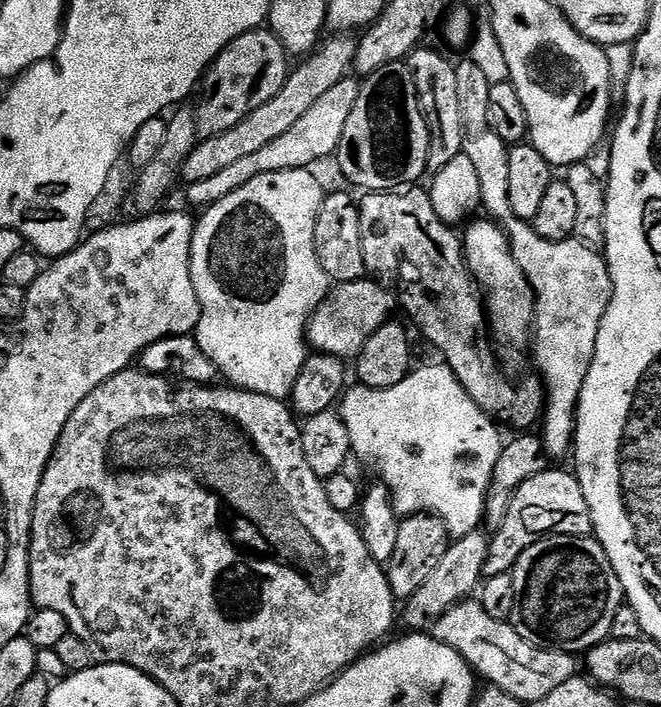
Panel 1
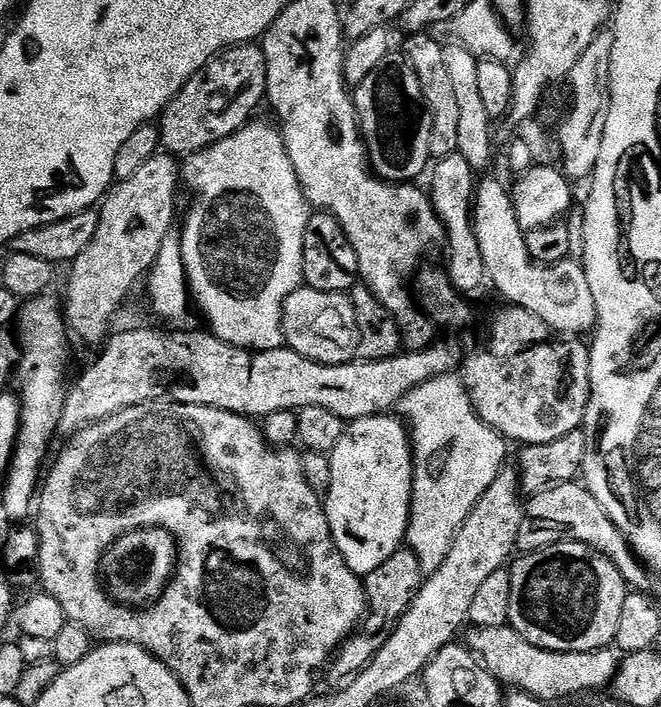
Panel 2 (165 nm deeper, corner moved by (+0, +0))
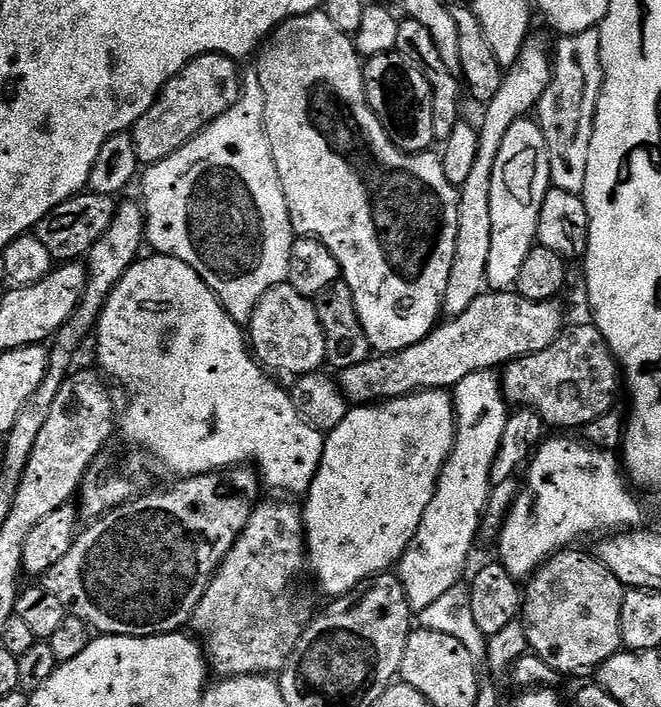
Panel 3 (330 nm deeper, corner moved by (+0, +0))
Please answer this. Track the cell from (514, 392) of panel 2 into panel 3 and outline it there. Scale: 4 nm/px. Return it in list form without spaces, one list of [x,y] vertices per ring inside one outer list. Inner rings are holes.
[[[587,323],[560,335],[546,350],[503,365],[502,387],[509,405],[533,408],[549,429],[556,428],[552,430],[583,430],[613,411],[616,391],[620,384],[622,388],[620,365],[595,323]]]

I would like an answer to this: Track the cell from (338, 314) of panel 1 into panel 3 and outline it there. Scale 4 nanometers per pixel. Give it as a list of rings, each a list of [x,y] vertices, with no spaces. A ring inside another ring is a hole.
[[[286,282],[274,286],[258,302],[251,320],[246,325],[246,336],[251,351],[265,369],[277,368],[280,372],[293,372],[299,378],[325,367],[326,342],[318,322],[315,303],[298,294]]]

